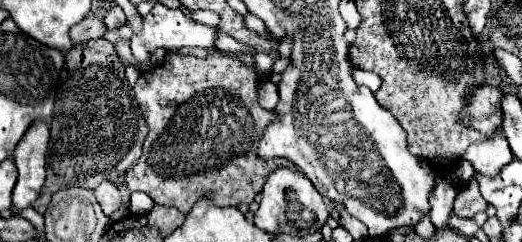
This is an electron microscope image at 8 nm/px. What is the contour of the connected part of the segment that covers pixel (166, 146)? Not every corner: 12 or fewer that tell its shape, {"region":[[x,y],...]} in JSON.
{"region":[[171,54],[133,86],[149,126],[131,192],[187,214],[251,204],[289,160],[257,74]]}

